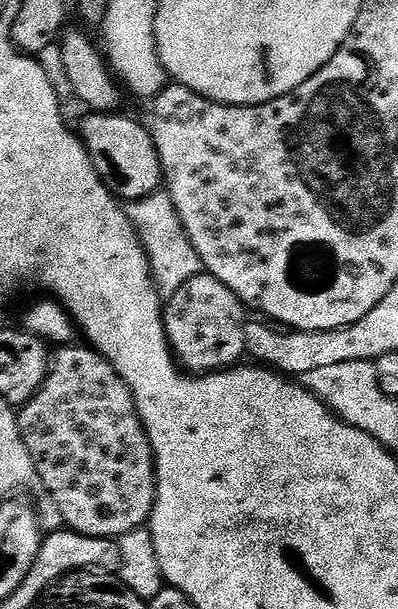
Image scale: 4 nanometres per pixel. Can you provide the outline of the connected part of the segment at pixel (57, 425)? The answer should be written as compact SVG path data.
M75 343L70 347L59 347L54 350L49 361L47 378L43 380L43 386L33 394L26 405L18 410L19 430L21 431L21 439L25 439L25 447L29 447L29 455L33 455L38 484L40 486L43 484L43 489L47 492L46 496L55 504L59 514L63 516L63 525L73 533L89 535L90 537L118 539L129 531L144 528L150 522L151 512L155 506L155 452L149 443L143 420L139 417L135 400L125 383L125 379L121 379L121 375L117 375L117 371L111 363L104 359L99 352L80 345Z

